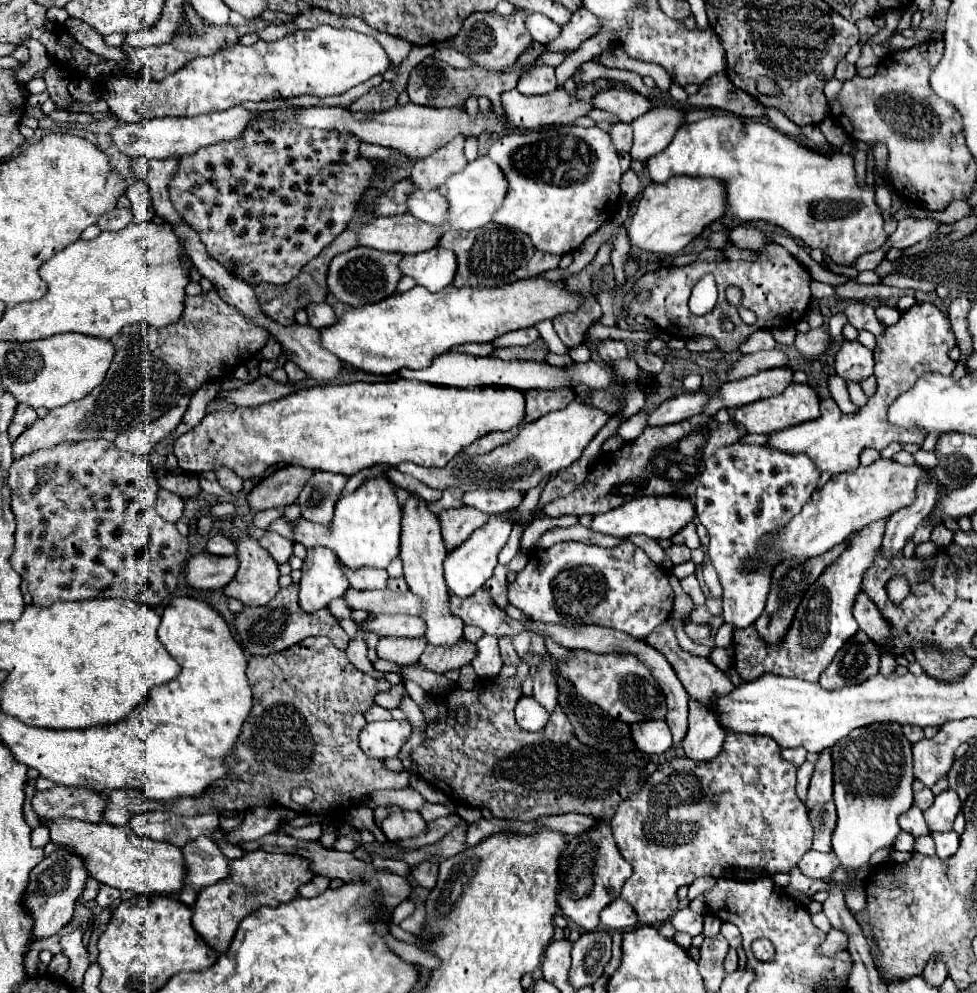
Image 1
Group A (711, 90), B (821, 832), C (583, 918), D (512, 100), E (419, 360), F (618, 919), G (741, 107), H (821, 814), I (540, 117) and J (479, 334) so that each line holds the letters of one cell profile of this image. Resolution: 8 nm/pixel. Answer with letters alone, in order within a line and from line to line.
A G
B H
C
D I
E J
F

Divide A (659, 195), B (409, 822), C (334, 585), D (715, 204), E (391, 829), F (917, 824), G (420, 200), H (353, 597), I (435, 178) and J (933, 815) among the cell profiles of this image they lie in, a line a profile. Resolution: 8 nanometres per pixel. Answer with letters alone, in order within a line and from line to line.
A D
B E
C
F
G
H
I
J

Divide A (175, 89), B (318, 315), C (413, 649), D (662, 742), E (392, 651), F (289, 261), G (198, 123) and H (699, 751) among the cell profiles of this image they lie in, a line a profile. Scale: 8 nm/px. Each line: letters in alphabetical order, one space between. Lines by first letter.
A
B
C E
D
F
G
H

